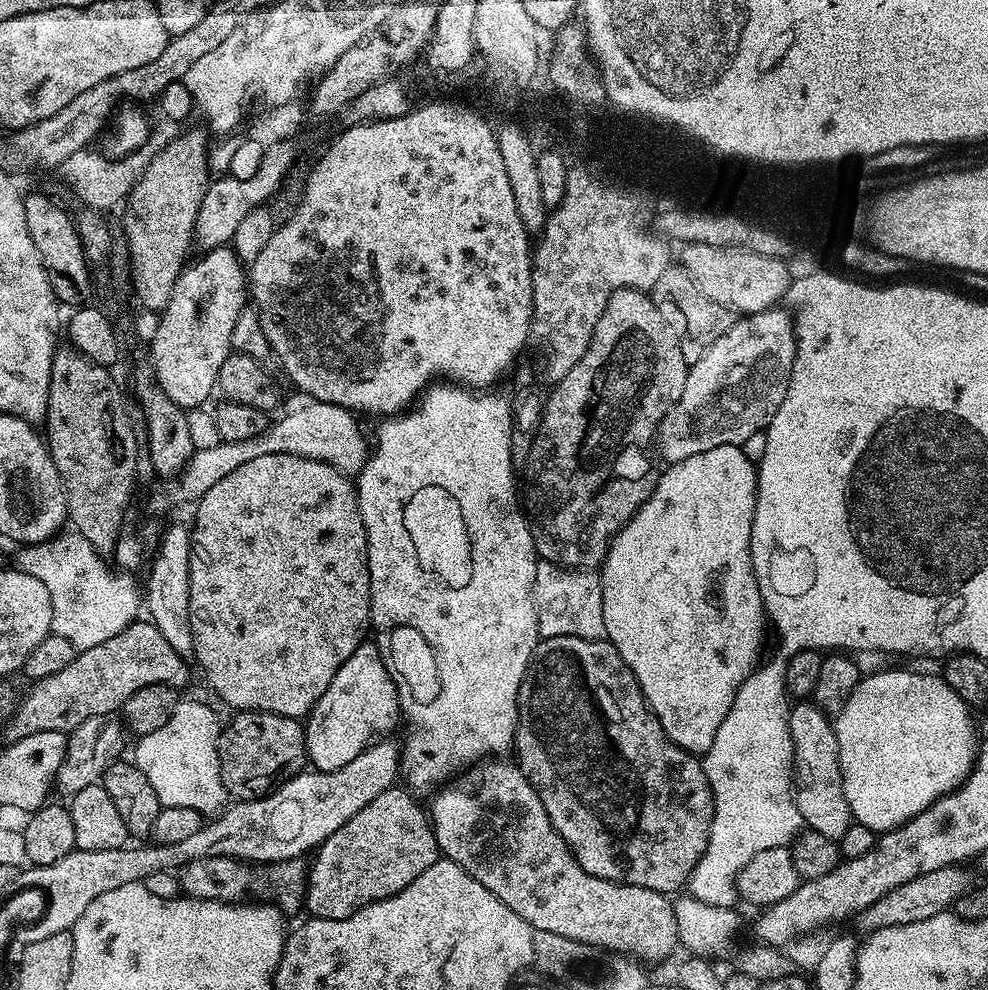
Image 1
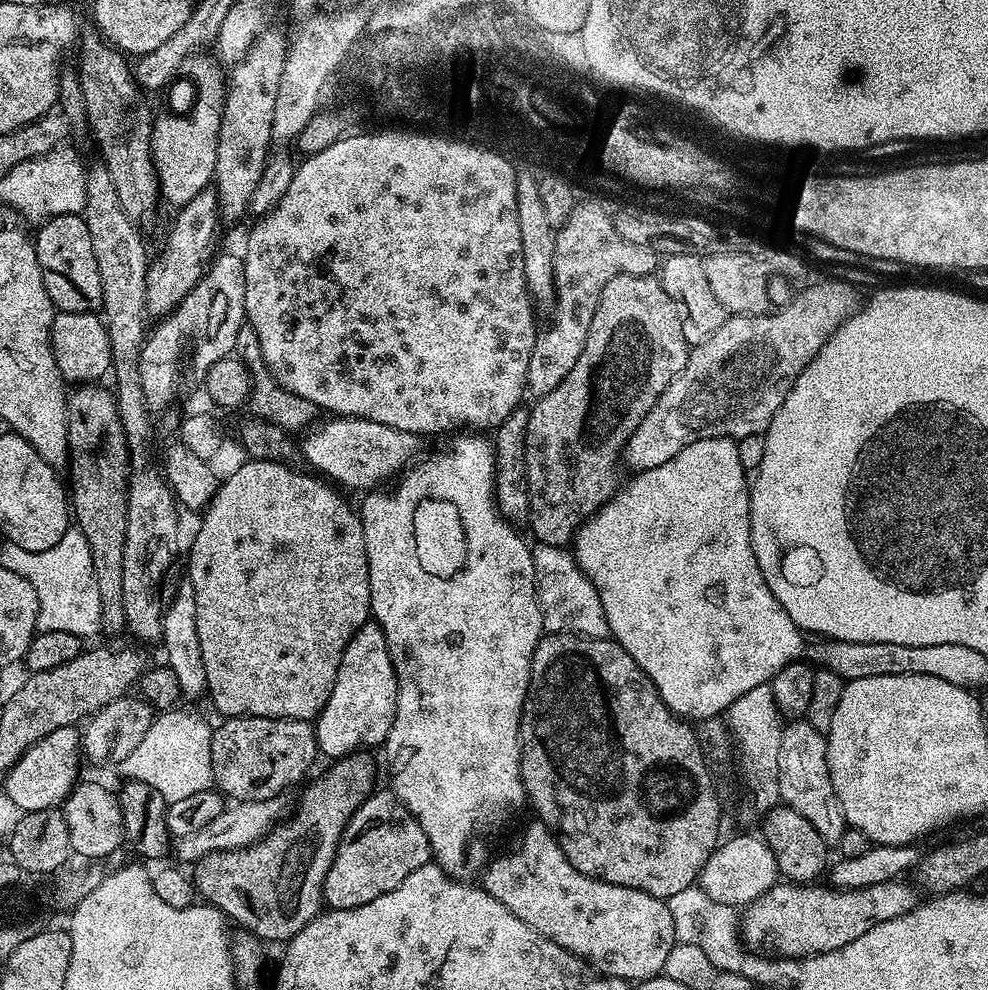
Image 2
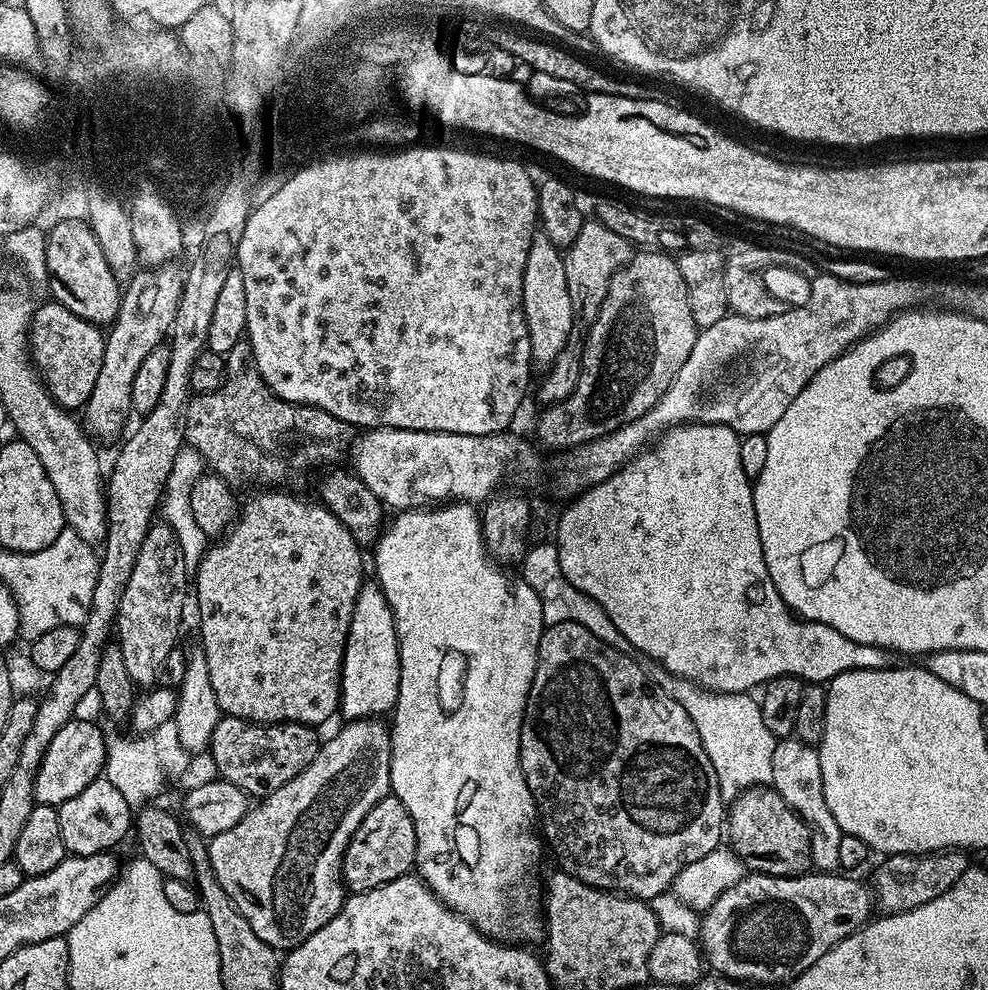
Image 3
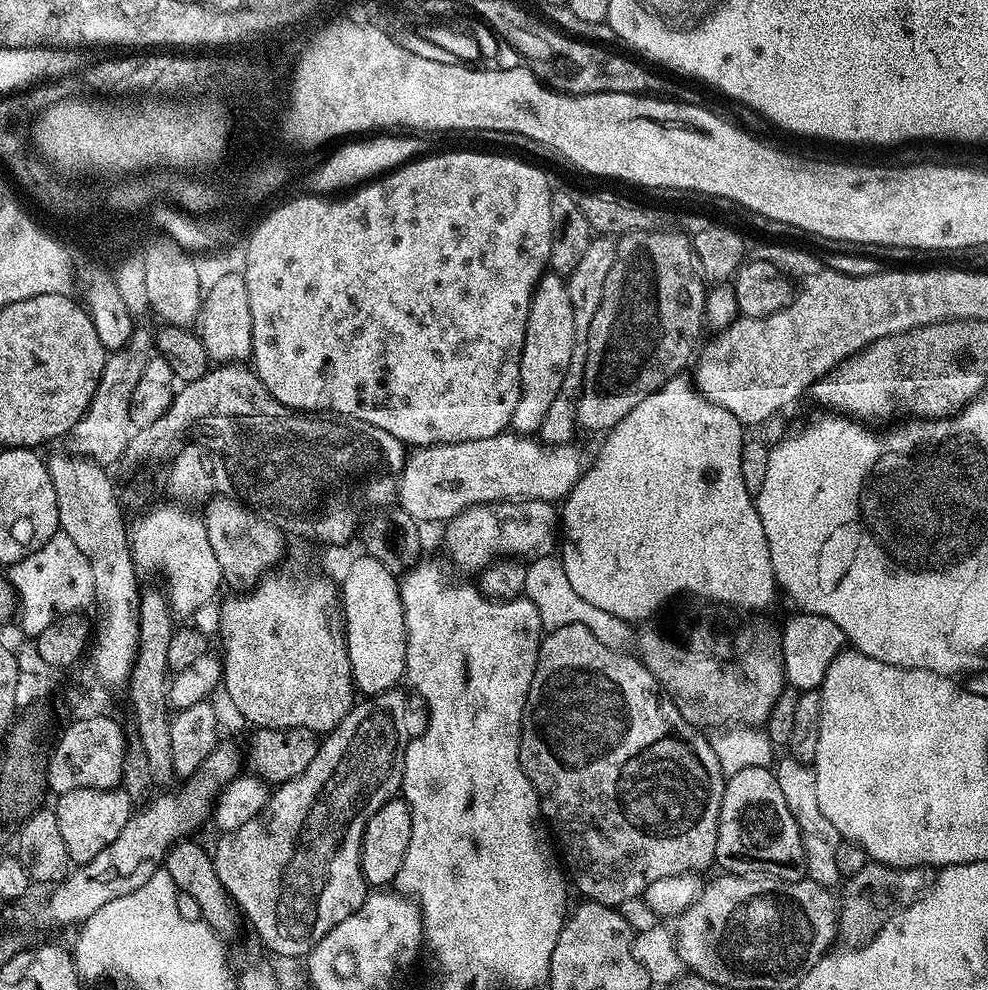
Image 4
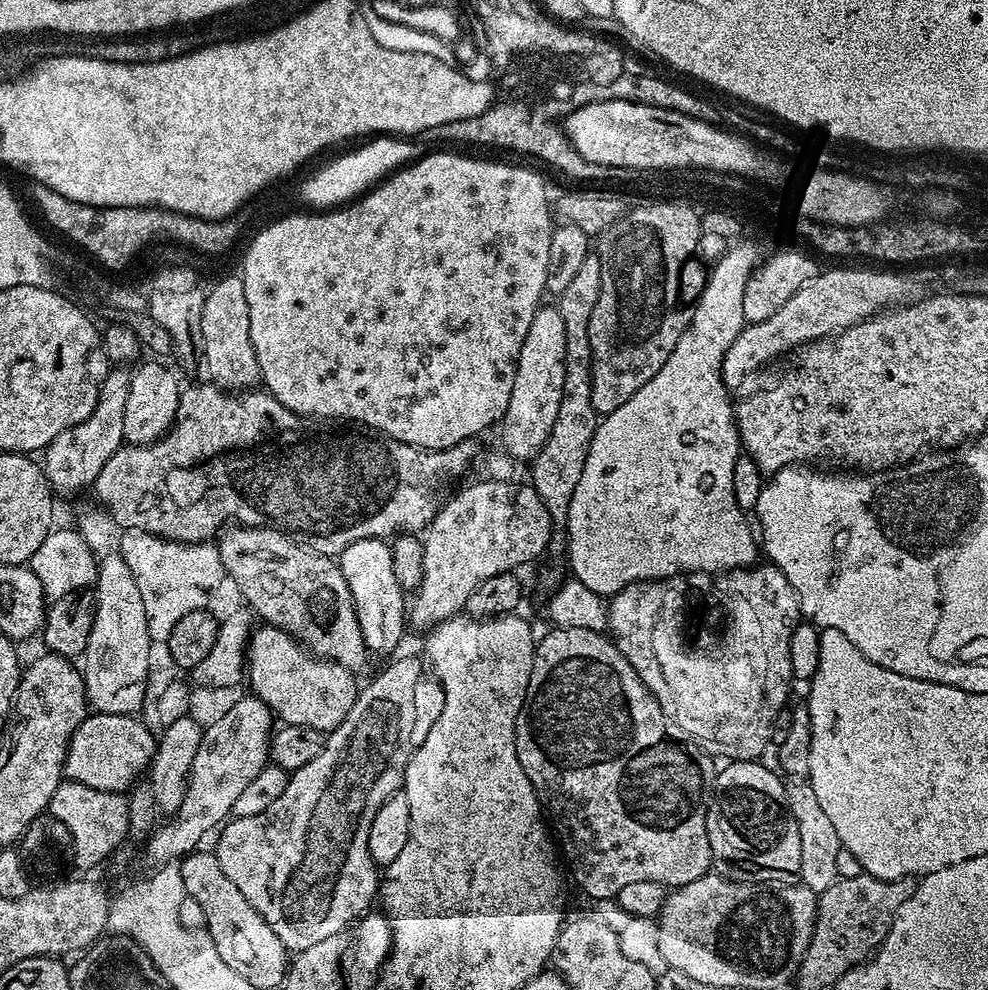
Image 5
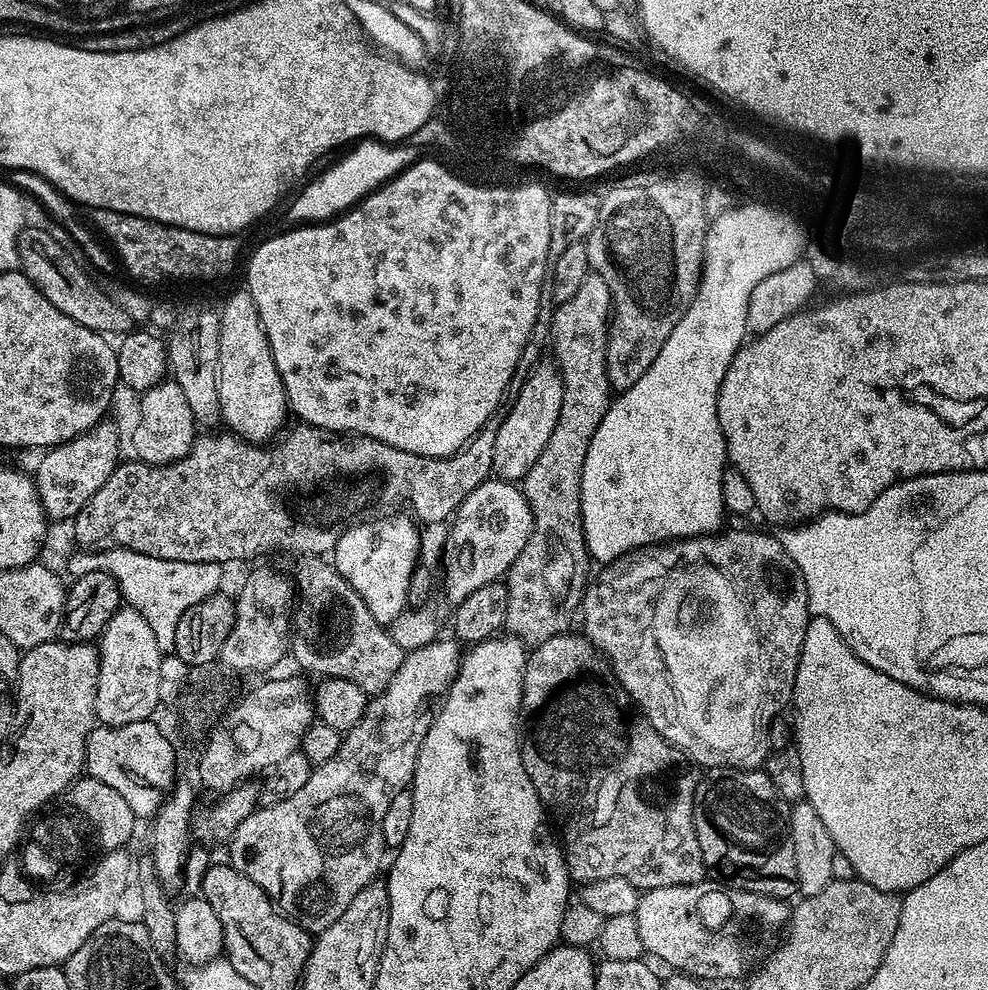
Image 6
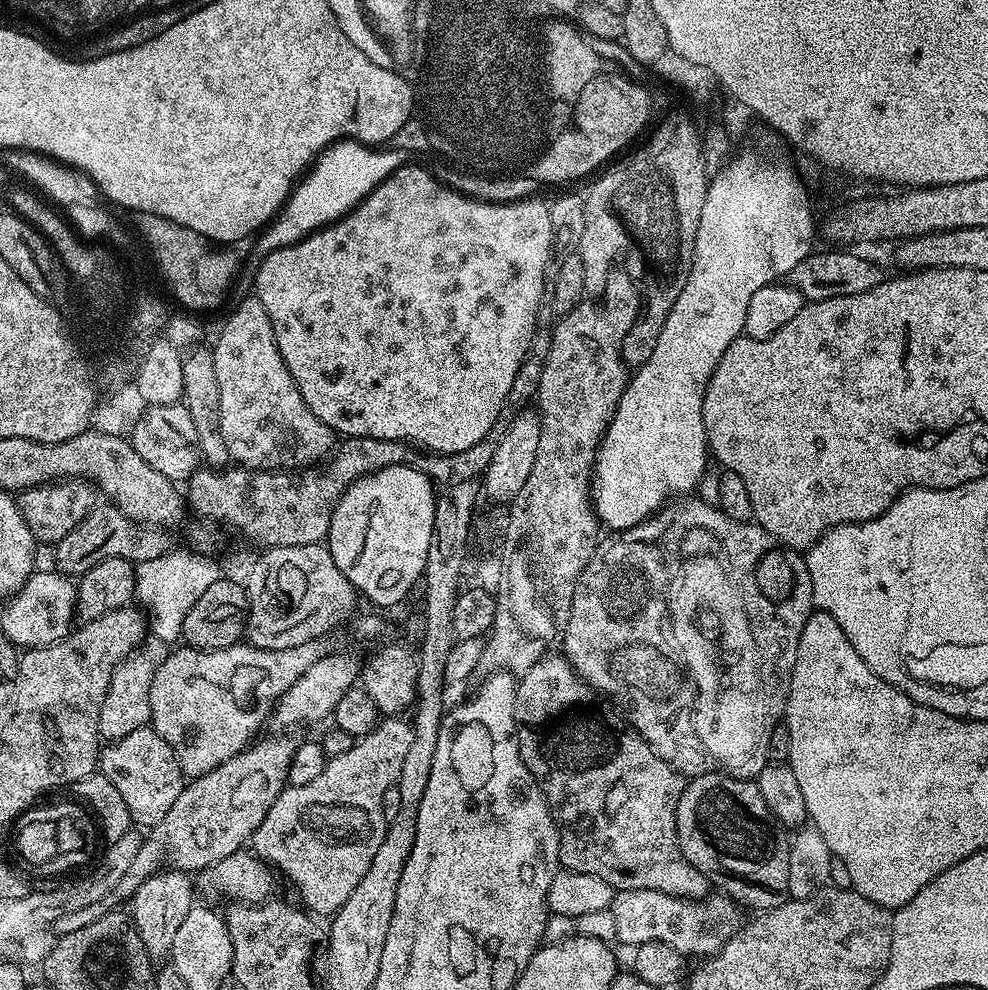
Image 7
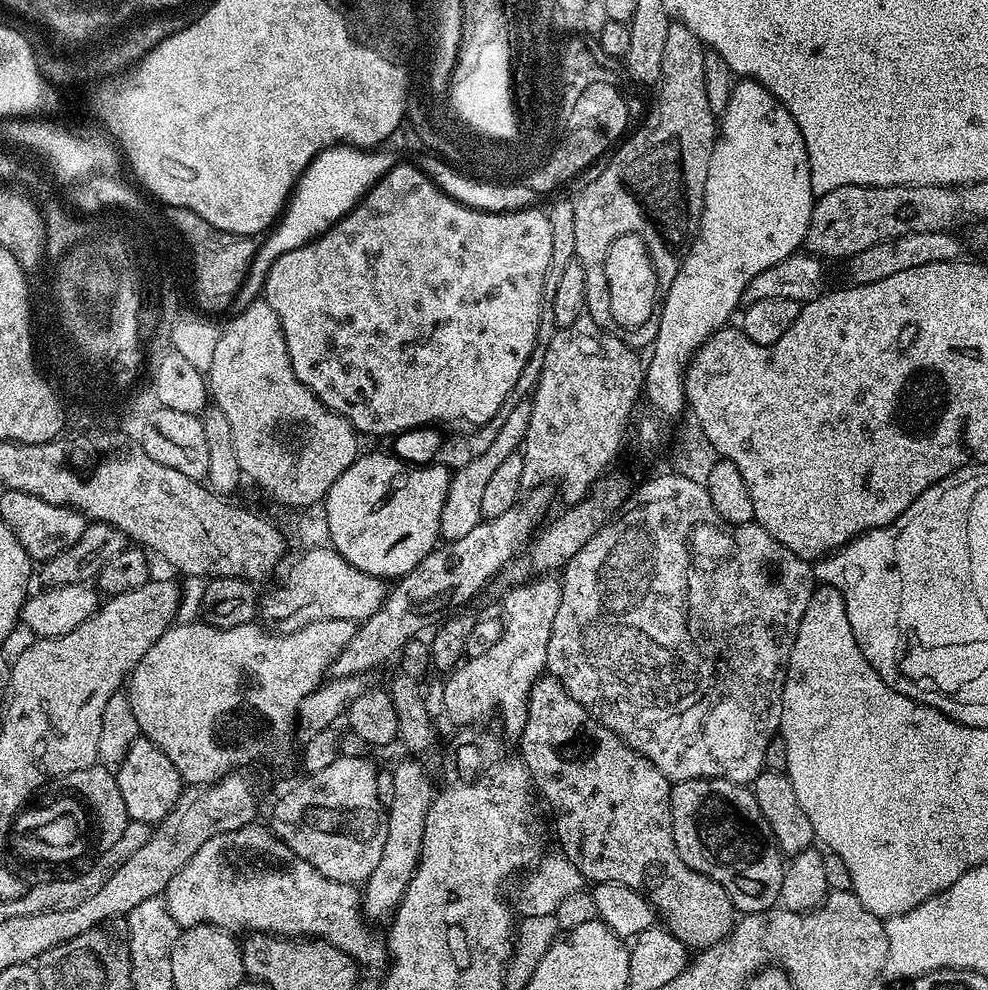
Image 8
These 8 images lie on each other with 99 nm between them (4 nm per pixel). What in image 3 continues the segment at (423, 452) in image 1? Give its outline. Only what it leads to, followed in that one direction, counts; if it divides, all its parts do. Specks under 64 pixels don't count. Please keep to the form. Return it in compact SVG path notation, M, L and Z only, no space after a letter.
M444 502L439 506L421 506L411 510L397 511L395 515L393 515L396 517L394 517L392 521L390 521L390 519L387 521L386 527L381 531L379 539L376 540L374 544L374 551L376 550L376 576L374 576L374 580L375 583L379 584L382 594L386 598L386 602L394 614L396 637L400 643L400 685L398 686L396 707L390 716L390 731L392 734L392 761L390 762L390 782L392 783L391 795L399 798L402 802L402 806L406 806L406 810L410 810L410 818L414 822L414 834L416 835L416 863L414 868L420 879L427 884L428 889L433 892L446 907L453 908L459 916L465 916L465 918L467 918L479 932L484 933L484 935L493 938L503 938L508 942L532 942L528 940L536 940L539 936L541 939L542 920L537 913L535 916L530 909L524 908L524 903L526 903L532 896L532 888L528 885L528 879L535 874L536 867L540 864L540 844L542 848L542 840L538 835L536 803L530 794L530 786L526 786L526 778L522 774L522 766L520 765L520 731L522 730L522 718L524 717L526 698L530 694L530 686L534 682L536 647L540 644L540 639L542 638L546 625L544 622L542 602L538 598L538 594L534 594L532 587L530 587L524 580L523 575L516 574L516 576L511 576L511 574L508 573L511 571L498 566L497 561L488 555L488 552L484 548L484 531L480 529L480 522L482 519L481 513L477 511L477 509L475 512L472 508L475 507L468 502Z

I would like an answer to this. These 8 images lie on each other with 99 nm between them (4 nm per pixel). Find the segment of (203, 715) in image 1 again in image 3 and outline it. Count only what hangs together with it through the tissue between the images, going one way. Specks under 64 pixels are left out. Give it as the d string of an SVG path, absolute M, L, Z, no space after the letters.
M175 719L166 722L162 726L158 726L158 730L147 734L137 735L136 740L127 740L124 736L107 737L108 753L104 759L103 779L109 780L122 794L122 798L126 798L129 802L137 802L136 800L144 800L140 802L148 802L152 795L155 794L156 788L160 788L167 782L168 776L180 776L188 768L188 760L190 754L182 746L182 742L178 738L178 726Z

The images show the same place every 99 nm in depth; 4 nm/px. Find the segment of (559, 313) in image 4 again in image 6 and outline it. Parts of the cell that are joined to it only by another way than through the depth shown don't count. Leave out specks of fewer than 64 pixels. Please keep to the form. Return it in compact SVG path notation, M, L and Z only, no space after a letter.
M541 362L524 377L518 394L511 397L507 405L502 426L498 426L498 438L494 438L492 470L499 479L513 482L523 481L530 466L538 462L538 454L546 450L546 442L550 442L550 434L554 434L554 426L558 422L558 414L561 410L560 369L555 363Z

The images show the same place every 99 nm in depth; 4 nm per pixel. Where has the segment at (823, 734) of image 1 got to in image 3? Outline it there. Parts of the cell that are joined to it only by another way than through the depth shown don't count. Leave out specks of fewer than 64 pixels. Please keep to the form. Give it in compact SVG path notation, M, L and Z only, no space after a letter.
M795 738L777 739L771 787L800 815L800 819L808 827L812 868L824 874L835 873L840 868L838 857L842 855L842 838L845 834L838 822L834 822L834 814L826 804L826 794L822 790L822 762L819 751L813 745Z

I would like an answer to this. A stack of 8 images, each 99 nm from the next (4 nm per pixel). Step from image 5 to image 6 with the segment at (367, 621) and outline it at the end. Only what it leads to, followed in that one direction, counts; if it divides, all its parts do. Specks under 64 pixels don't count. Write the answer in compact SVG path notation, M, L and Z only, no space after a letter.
M403 515L384 516L369 524L353 523L342 534L342 538L338 538L334 549L334 566L342 574L342 578L350 582L362 602L366 602L366 610L370 610L376 621L385 626L400 612L405 611L411 574L421 559L421 529L414 523L411 515Z

